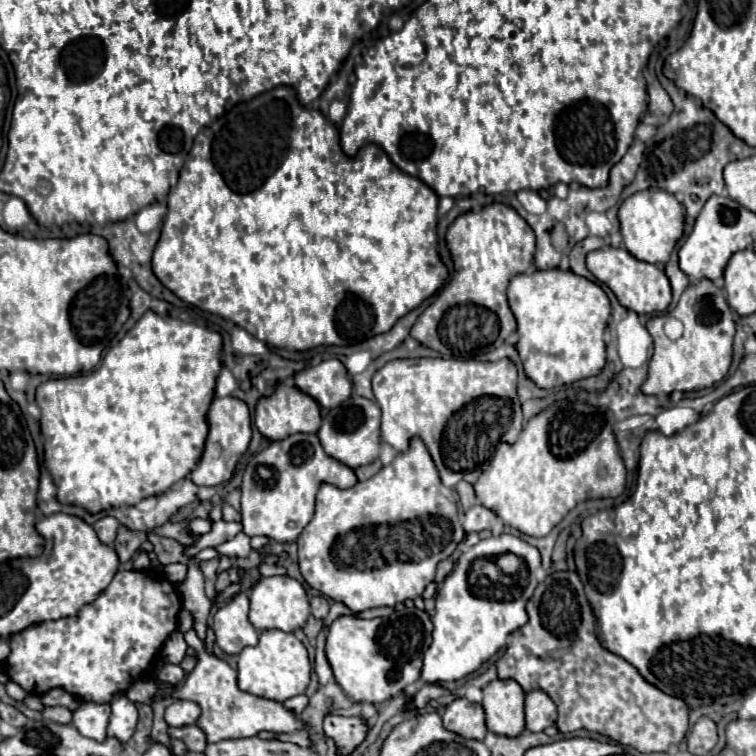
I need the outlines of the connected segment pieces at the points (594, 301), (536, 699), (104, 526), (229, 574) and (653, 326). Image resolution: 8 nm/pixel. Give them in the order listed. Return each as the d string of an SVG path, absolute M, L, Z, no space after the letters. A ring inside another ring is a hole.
M536 271L534 275L516 275L508 287L510 309L518 321L518 355L524 365L524 373L540 389L552 389L560 385L570 385L580 379L600 375L606 365L606 345L604 329L610 317L610 301L600 285L574 275L572 271Z
M544 691L526 693L526 729L544 731L556 723L556 705Z
M102 517L102 519L98 519L94 523L94 531L98 533L98 539L104 545L112 545L114 543L116 533L118 533L118 527L120 527L120 523L114 517Z
M228 569L228 571L220 573L218 579L216 579L216 593L222 593L222 591L224 591L228 585L232 585L234 581L238 581L238 571L236 571L236 569Z
M700 279L696 285L688 285L680 297L676 309L662 317L652 317L646 323L654 339L654 355L648 365L648 379L642 385L642 393L646 395L662 395L662 393L690 393L714 387L720 383L730 369L732 363L732 339L734 339L734 319L732 311L726 303L724 289L716 287L710 279ZM676 317L684 323L684 335L676 341L670 341L664 331L664 319Z

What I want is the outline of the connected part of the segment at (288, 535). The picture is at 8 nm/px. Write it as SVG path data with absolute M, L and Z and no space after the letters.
M290 435L270 443L248 465L242 477L242 525L248 537L262 535L278 543L294 543L314 517L314 499L322 483L350 489L356 475L350 467L330 459L316 435Z

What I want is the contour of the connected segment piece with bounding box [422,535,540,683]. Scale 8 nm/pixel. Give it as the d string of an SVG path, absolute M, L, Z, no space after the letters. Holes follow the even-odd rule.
M498 535L498 541L482 539L478 545L474 545L470 551L462 553L458 563L454 565L454 571L444 579L438 595L436 595L436 613L432 617L434 631L432 631L432 645L424 653L424 667L422 667L422 679L426 683L438 683L438 681L460 681L466 679L470 673L476 673L484 663L488 663L504 645L510 633L514 633L518 627L522 627L528 619L526 615L526 601L532 597L538 581L536 571L540 567L540 553L536 547L524 543L518 537L512 535ZM492 543L498 543L500 553L514 553L522 559L524 571L520 573L520 585L518 589L512 589L512 595L502 601L494 601L488 597L474 597L468 585L468 569L470 563L476 557L490 557Z

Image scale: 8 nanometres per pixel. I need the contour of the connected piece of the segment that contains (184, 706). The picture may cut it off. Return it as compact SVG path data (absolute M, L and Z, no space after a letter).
M174 701L170 707L166 707L166 723L170 727L184 727L184 725L194 725L200 717L202 709L194 701Z

